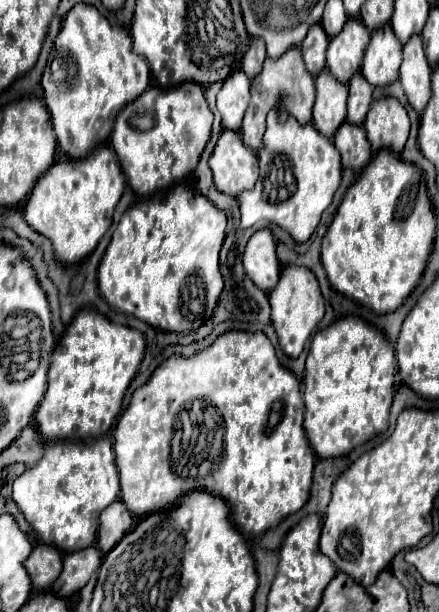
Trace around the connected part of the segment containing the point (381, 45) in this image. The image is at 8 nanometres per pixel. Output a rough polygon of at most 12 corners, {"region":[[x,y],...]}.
{"region":[[390,25],[372,33],[362,75],[370,85],[398,79],[402,43]]}

